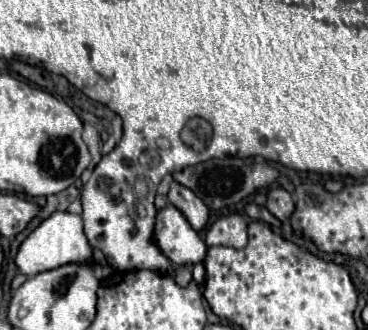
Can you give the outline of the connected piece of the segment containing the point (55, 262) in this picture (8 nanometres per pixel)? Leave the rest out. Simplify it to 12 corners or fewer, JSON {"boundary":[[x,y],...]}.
{"boundary":[[56,211],[20,245],[16,265],[36,275],[92,261],[82,217]]}

